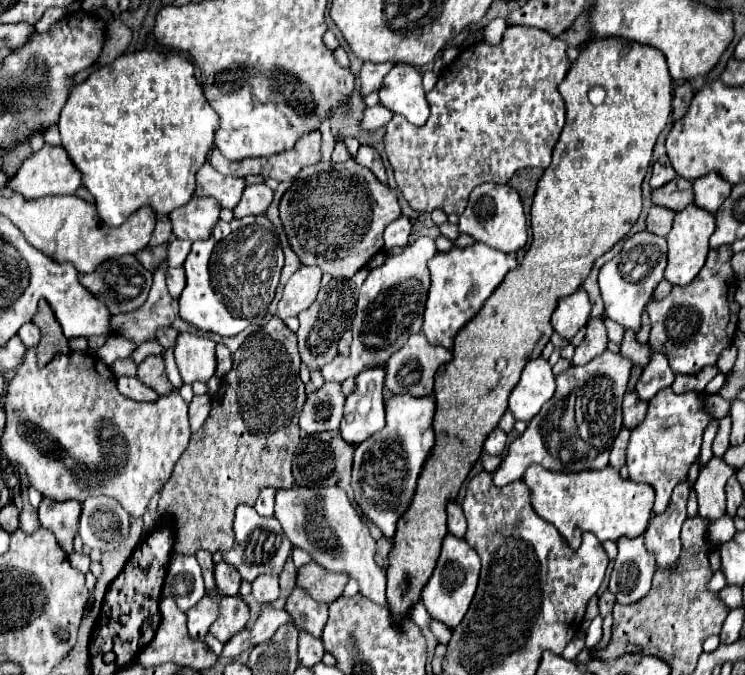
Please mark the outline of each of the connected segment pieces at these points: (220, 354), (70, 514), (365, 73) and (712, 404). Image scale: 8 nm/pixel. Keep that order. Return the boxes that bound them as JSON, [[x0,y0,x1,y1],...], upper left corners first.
[[216,344,233,378],[38,499,80,555],[360,63,394,97],[700,393,728,417]]

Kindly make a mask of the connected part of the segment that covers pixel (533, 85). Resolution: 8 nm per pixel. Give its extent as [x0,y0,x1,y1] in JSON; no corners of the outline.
[386,25,570,215]

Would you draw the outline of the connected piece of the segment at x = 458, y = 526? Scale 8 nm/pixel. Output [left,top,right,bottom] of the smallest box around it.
[446,501,466,539]

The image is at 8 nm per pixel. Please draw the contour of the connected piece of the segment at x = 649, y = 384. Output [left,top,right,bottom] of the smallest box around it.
[634,353,674,401]

